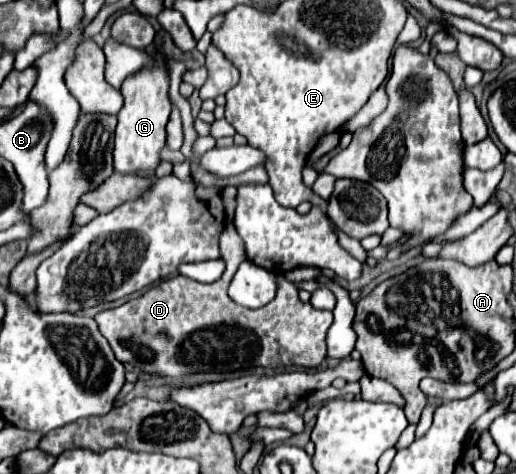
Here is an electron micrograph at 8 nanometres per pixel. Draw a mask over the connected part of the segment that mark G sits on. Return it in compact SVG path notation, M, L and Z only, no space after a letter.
M153 55L153 69L139 71L125 79L121 85L121 93L125 97L125 105L119 111L117 129L115 129L115 171L117 173L139 173L139 171L151 171L151 167L157 169L161 163L161 149L167 145L167 121L171 113L171 101L169 101L169 79L163 63L163 55Z

